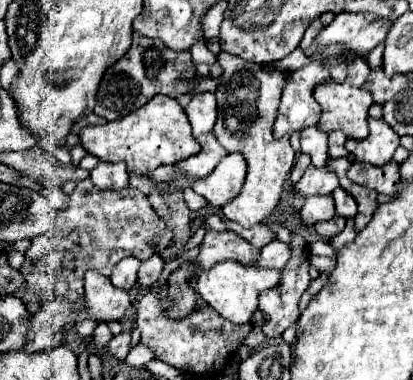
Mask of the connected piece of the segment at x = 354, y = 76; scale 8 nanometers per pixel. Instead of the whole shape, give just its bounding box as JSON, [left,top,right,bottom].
[314,58,372,140]

